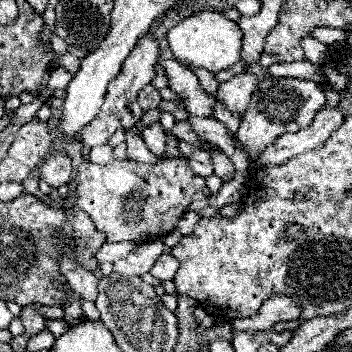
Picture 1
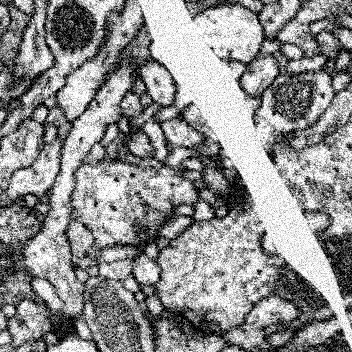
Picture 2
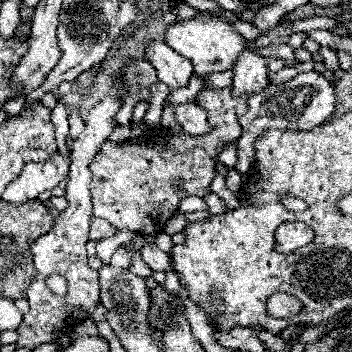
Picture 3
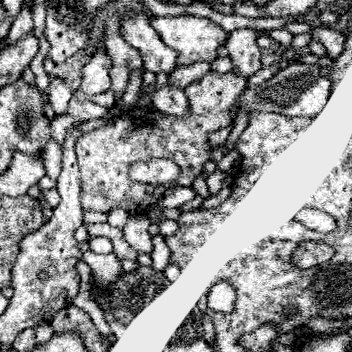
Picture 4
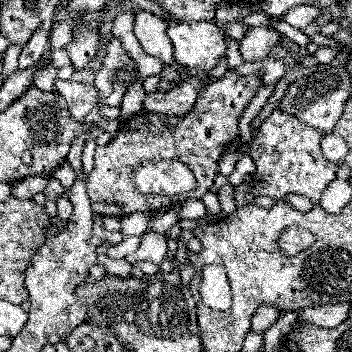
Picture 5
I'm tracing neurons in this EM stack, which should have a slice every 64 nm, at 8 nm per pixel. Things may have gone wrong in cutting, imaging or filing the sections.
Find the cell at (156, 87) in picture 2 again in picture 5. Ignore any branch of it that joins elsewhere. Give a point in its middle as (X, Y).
(150, 29)

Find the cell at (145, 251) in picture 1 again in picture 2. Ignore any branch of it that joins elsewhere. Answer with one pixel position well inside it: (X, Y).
(118, 271)

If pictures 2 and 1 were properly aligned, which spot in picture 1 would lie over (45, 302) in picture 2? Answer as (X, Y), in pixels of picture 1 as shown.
(57, 296)

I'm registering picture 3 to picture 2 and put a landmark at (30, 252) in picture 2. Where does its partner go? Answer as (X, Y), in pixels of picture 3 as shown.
(45, 244)

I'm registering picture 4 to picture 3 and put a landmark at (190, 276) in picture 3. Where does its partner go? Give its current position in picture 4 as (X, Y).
(178, 266)

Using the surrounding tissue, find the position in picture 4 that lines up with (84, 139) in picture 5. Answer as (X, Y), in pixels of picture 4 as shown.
(69, 127)

